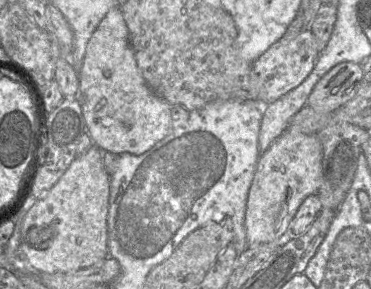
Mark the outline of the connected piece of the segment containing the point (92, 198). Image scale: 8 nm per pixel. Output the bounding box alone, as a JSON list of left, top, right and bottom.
[20,144,110,273]

